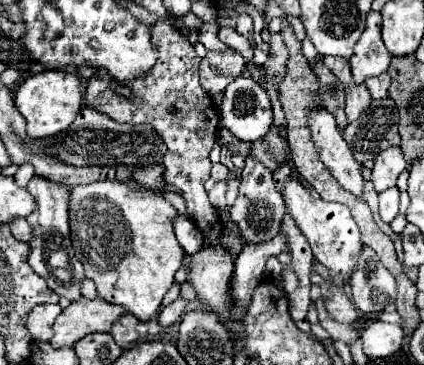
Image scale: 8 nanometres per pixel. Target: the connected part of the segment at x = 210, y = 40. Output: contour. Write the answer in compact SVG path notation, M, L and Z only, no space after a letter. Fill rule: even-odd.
M215 22L203 24L203 26L199 28L199 42L201 42L207 50L229 50L229 46L223 44L223 42L217 38L217 26L215 26Z

